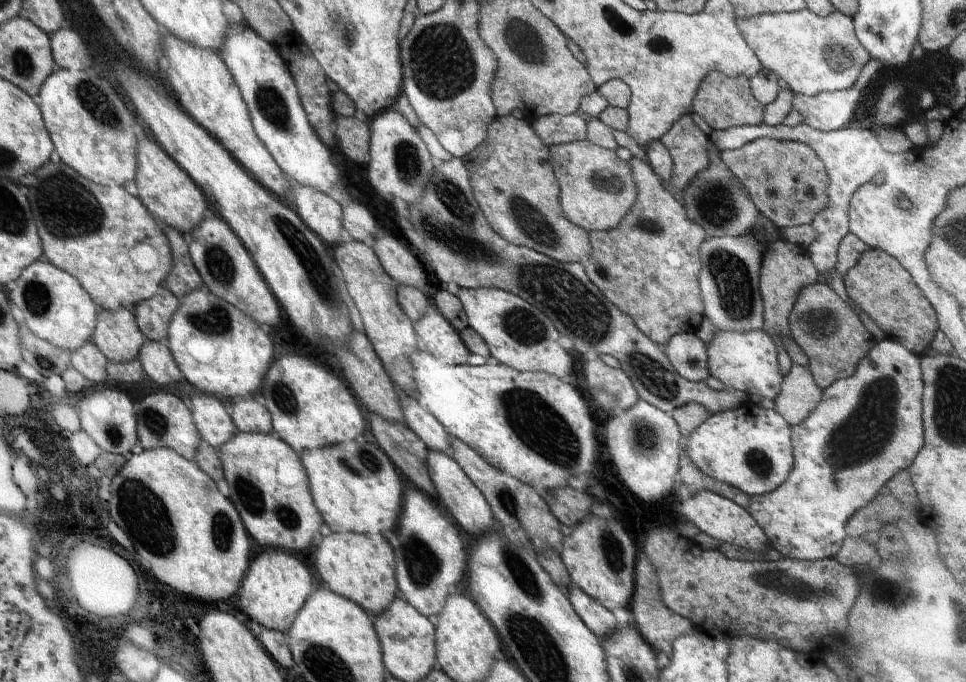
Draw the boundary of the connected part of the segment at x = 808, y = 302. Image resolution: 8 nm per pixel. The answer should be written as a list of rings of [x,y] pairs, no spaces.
[[[824,282],[804,286],[798,292],[789,322],[791,336],[808,357],[809,371],[821,389],[854,376],[858,363],[877,343],[852,307],[844,304],[844,300]]]

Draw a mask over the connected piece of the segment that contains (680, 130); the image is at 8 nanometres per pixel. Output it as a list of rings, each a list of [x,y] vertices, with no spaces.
[[[691,113],[680,116],[670,130],[660,138],[667,147],[674,164],[672,182],[676,188],[686,188],[688,182],[708,168],[709,137],[694,124]]]

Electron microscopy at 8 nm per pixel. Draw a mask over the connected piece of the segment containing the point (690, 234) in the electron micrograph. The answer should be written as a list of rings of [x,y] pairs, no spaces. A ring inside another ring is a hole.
[[[632,157],[629,164],[636,184],[637,202],[634,202],[630,212],[616,224],[616,228],[589,232],[592,254],[582,262],[582,266],[596,288],[616,308],[628,314],[642,334],[645,334],[654,344],[663,346],[674,334],[687,331],[696,333],[701,328],[704,306],[700,286],[698,286],[701,268],[699,256],[700,244],[706,238],[706,232],[688,220],[686,210],[663,186],[652,170],[648,158],[642,160],[642,158]]]

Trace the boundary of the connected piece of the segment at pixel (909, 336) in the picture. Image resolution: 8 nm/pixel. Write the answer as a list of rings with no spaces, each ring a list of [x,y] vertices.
[[[880,249],[866,250],[858,259],[858,264],[843,276],[843,283],[848,296],[868,318],[876,322],[886,337],[919,357],[929,352],[934,334],[939,329],[936,312],[911,274],[893,256]]]

